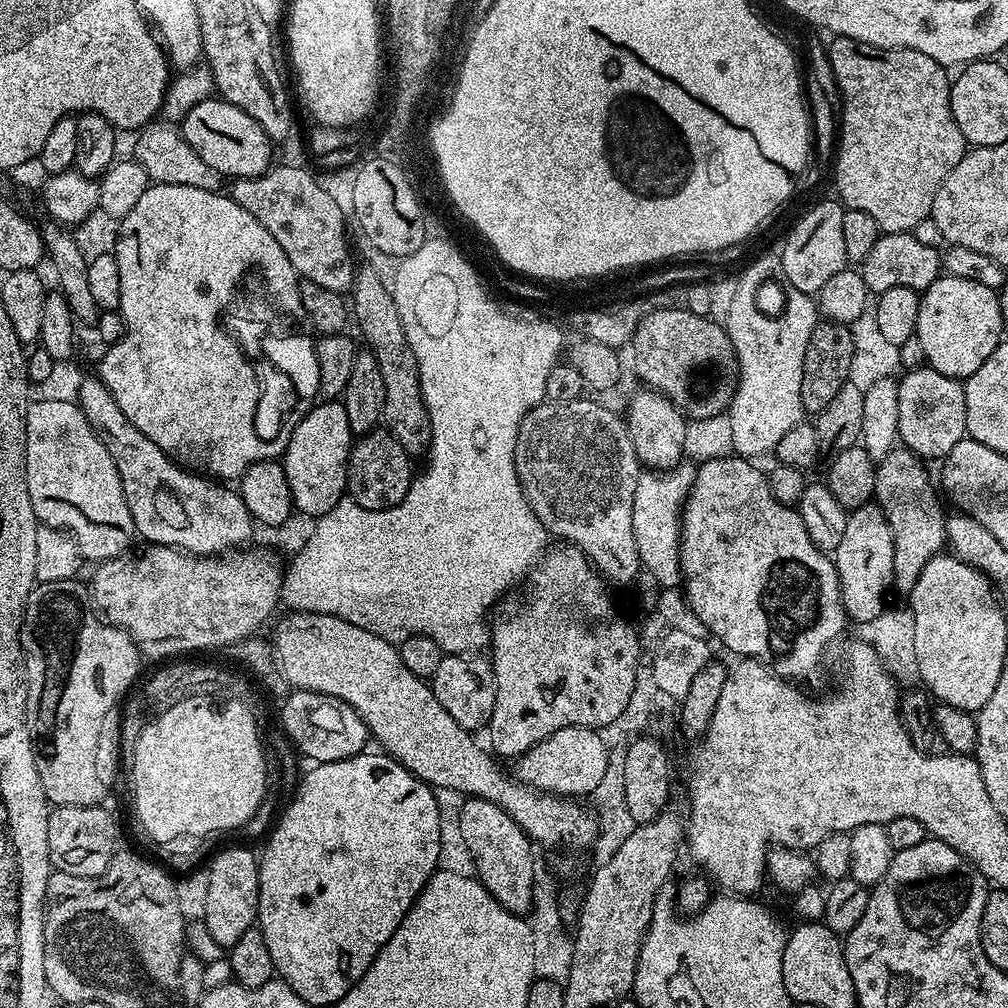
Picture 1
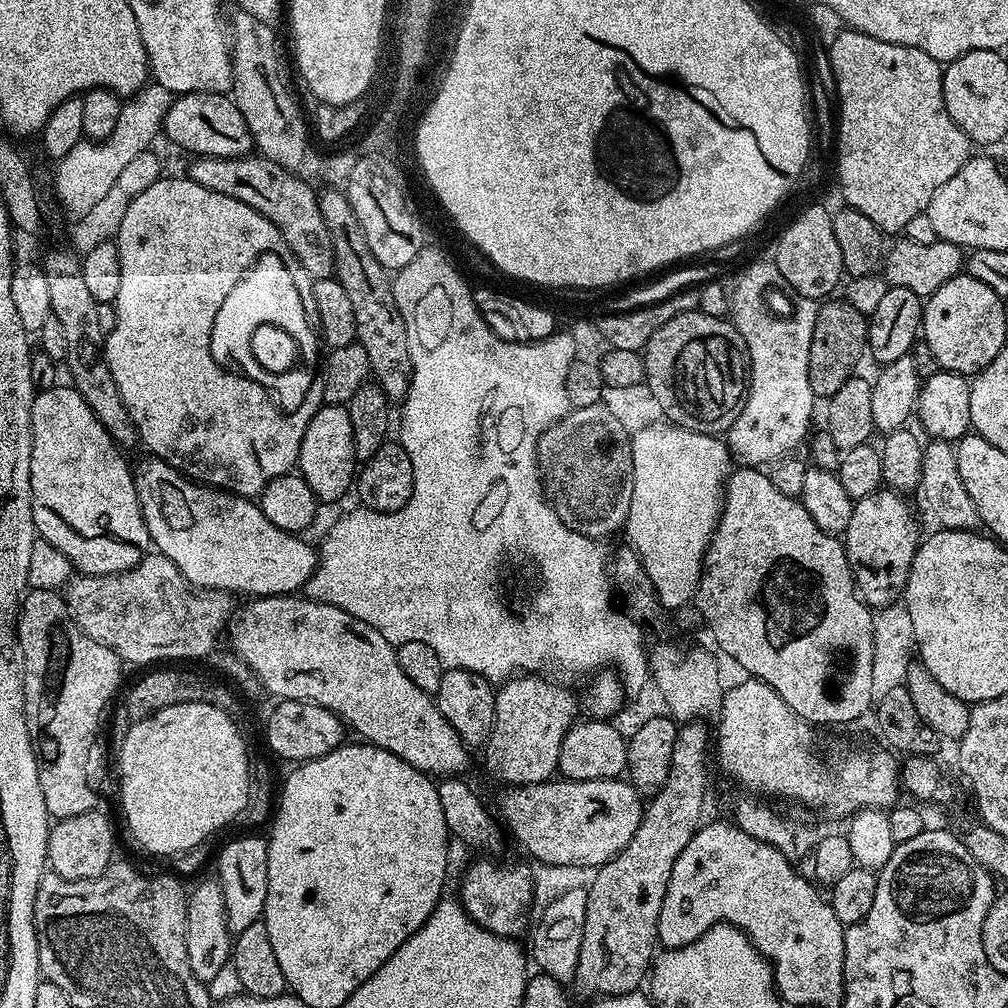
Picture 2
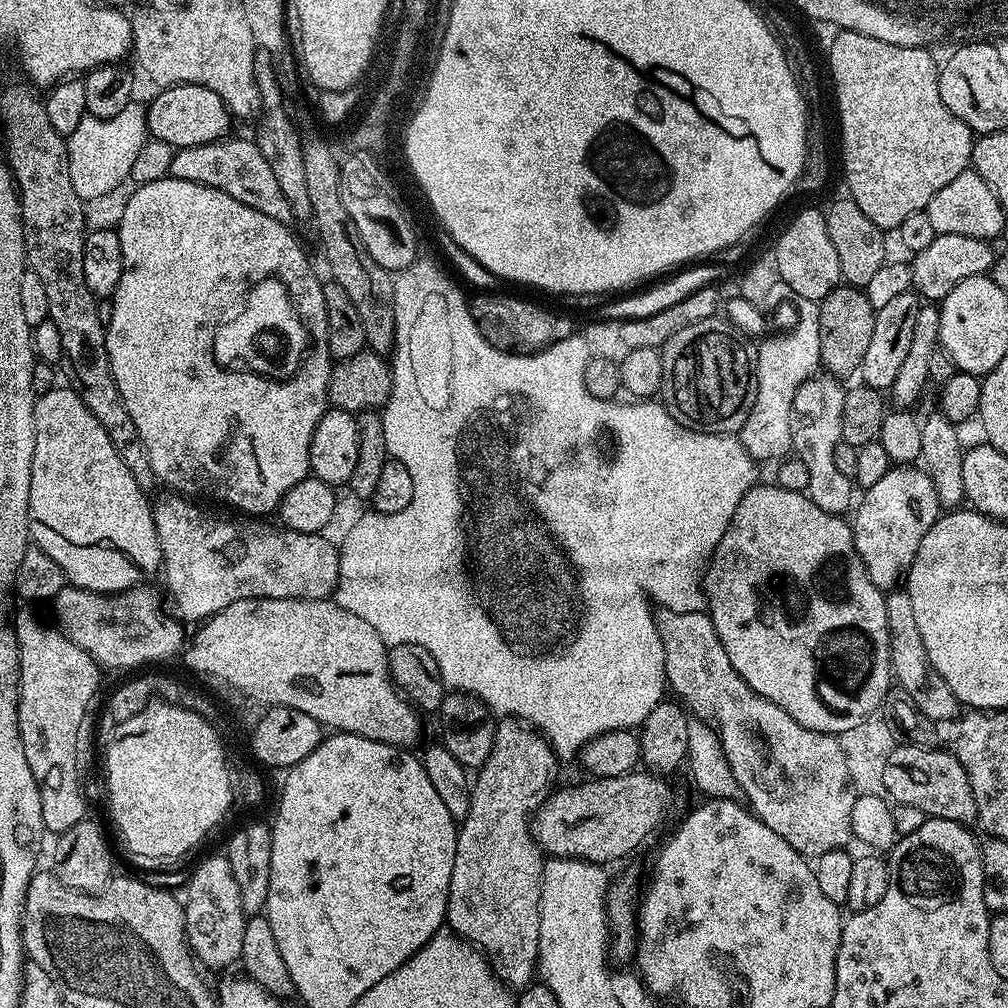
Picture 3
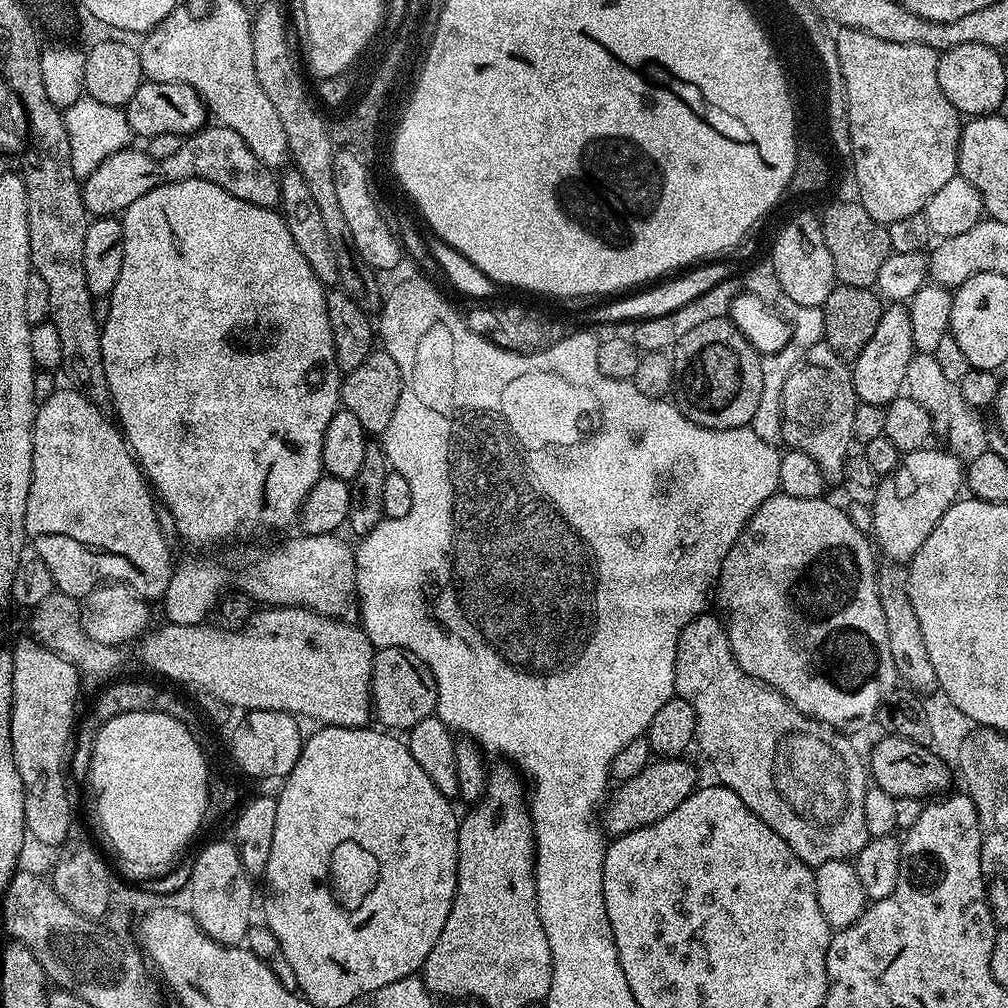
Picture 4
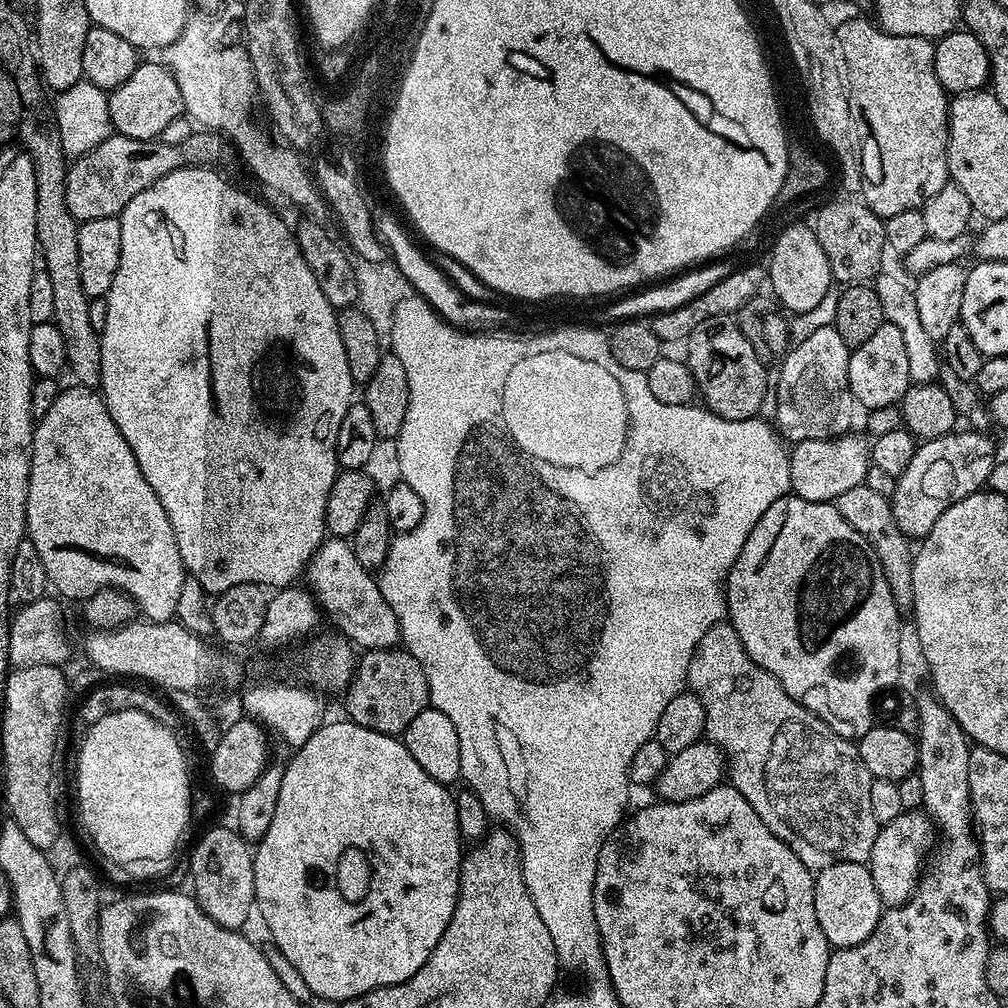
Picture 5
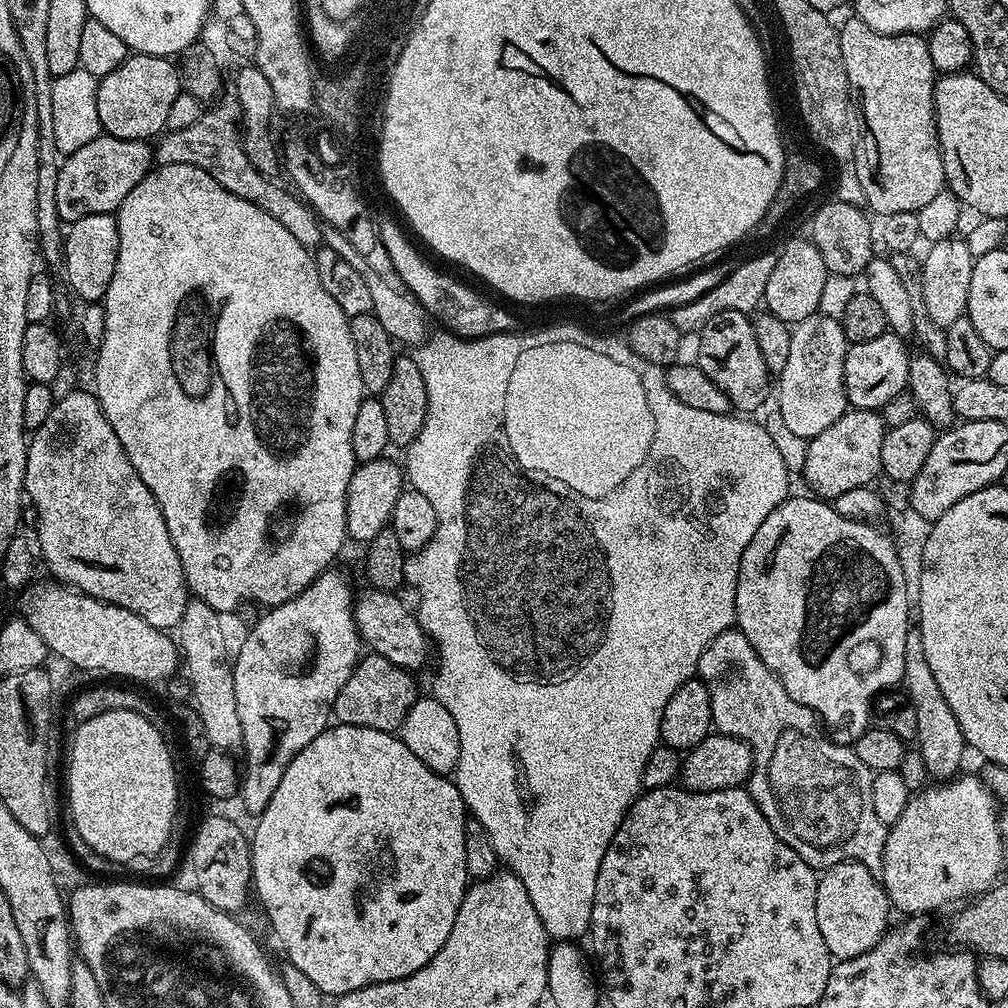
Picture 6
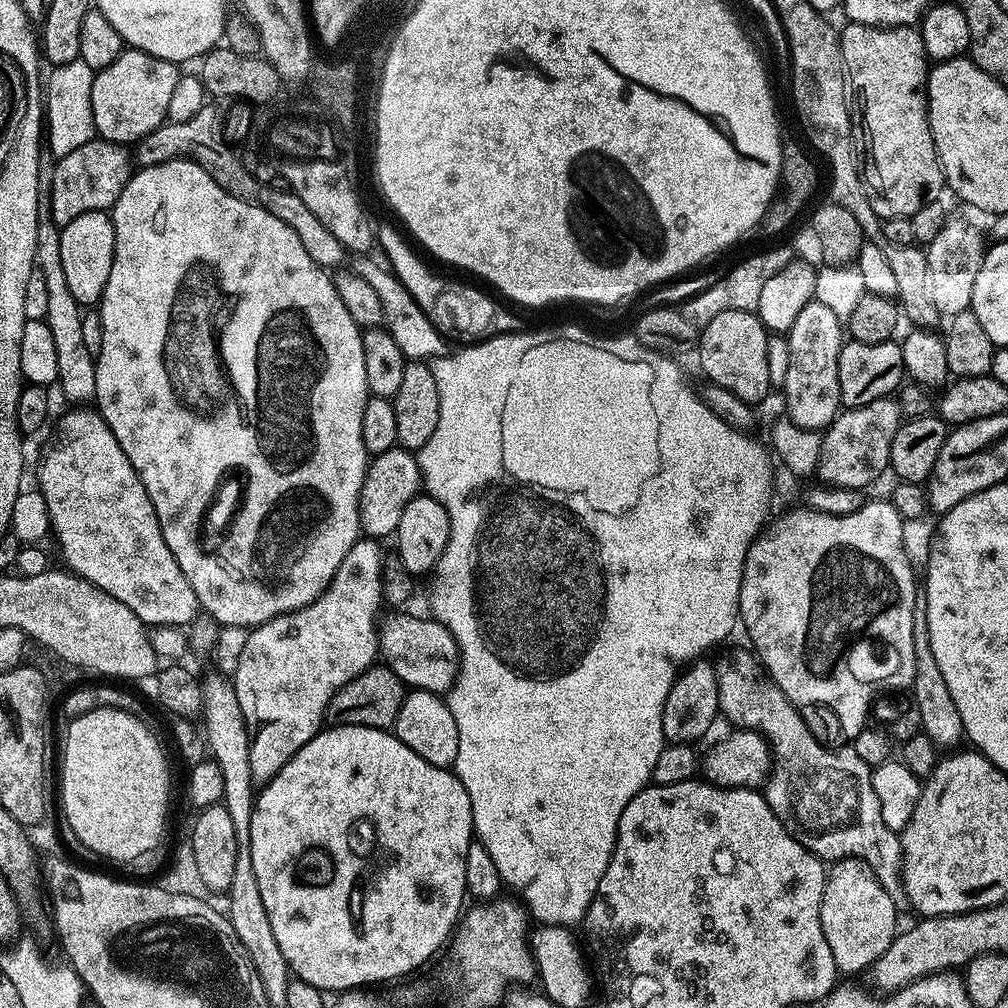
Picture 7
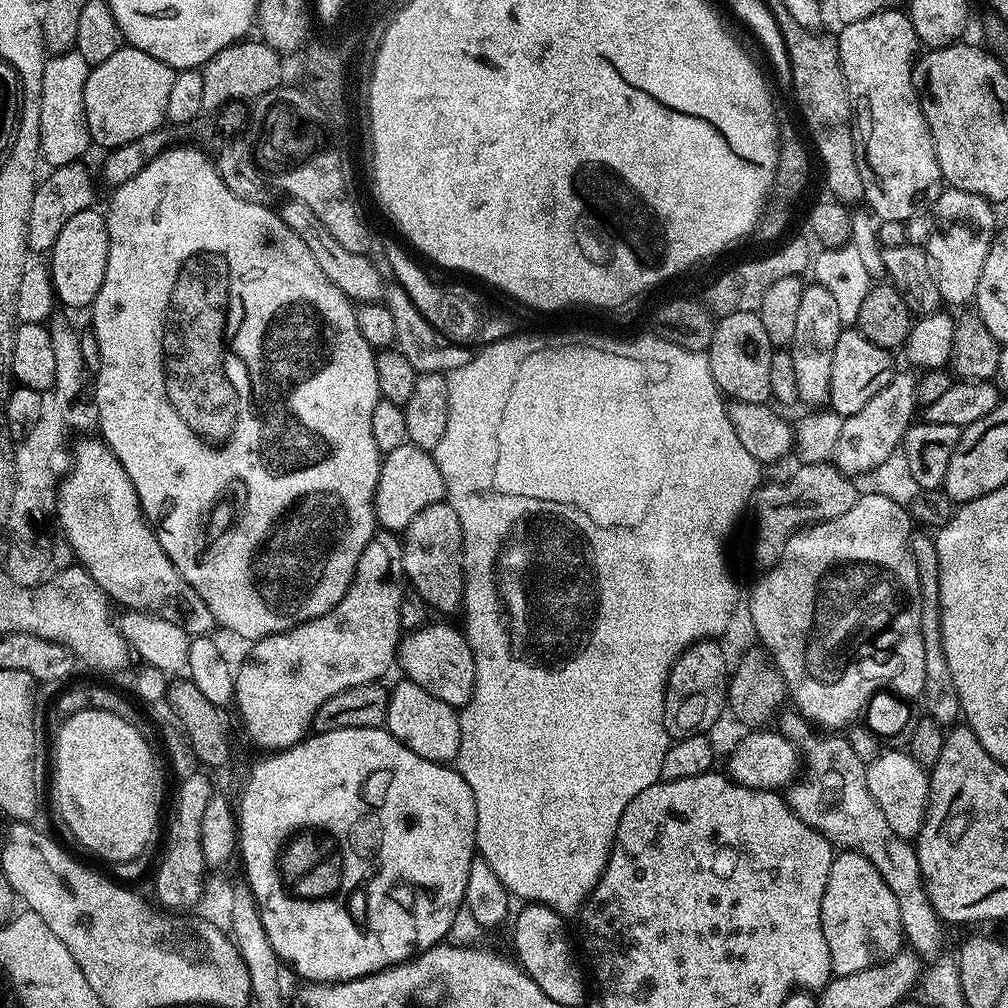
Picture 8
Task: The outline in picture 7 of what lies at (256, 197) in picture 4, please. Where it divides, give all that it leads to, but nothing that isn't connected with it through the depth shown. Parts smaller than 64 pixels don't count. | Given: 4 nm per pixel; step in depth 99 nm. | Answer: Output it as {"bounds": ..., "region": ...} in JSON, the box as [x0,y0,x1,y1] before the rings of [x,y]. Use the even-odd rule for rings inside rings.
{"bounds":[49,138,134,226],"region":[[[99,138],[86,142],[86,146],[78,146],[78,150],[71,154],[59,157],[49,194],[49,210],[53,223],[63,226],[74,222],[78,214],[111,209],[133,171],[134,166],[127,147]]]}

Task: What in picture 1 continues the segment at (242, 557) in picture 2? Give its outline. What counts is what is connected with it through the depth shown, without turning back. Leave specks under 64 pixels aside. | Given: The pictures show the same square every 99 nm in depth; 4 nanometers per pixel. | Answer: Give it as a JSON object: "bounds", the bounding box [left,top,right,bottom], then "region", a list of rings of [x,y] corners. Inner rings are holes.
{"bounds":[78,378,254,556],"region":[[[98,378],[80,384],[78,403],[97,433],[108,443],[110,458],[118,466],[122,490],[134,518],[136,536],[148,544],[165,544],[194,556],[215,556],[240,550],[252,536],[254,521],[239,491],[223,483],[181,468],[166,455],[114,402],[110,390]]]}

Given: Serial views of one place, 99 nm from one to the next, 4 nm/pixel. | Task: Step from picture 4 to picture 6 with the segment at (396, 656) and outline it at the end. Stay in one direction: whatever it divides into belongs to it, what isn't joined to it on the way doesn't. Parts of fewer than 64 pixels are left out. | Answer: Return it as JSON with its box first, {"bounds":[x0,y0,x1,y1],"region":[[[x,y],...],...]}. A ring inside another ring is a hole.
{"bounds":[331,654,418,733],"region":[[[375,654],[365,655],[356,664],[350,678],[346,678],[346,686],[338,690],[338,698],[334,698],[332,703],[331,715],[341,724],[399,733],[410,706],[414,706],[418,699],[416,680],[412,676],[415,675],[409,669],[386,658]]]}

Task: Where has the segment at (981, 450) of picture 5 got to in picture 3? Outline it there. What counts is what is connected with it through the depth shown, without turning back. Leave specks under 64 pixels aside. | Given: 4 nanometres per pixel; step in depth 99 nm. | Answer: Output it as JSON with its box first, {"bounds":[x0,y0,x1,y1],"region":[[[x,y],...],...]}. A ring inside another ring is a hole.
{"bounds":[850,466,942,590],"region":[[[893,466],[874,486],[863,489],[862,495],[854,508],[856,517],[850,520],[854,546],[870,574],[870,582],[881,590],[892,590],[907,577],[926,530],[942,514],[938,490],[934,490],[934,482],[930,482],[923,467]]]}

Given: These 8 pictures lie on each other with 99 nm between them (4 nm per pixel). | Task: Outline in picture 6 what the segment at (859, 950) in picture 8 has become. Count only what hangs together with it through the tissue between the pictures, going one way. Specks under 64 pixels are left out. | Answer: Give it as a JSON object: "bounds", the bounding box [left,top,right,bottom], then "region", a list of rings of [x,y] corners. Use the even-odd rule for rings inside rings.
{"bounds":[816,860,890,960],"region":[[[848,860],[819,873],[816,882],[818,930],[822,930],[822,939],[836,960],[849,960],[872,949],[889,931],[888,912],[890,905],[883,883],[866,865]]]}

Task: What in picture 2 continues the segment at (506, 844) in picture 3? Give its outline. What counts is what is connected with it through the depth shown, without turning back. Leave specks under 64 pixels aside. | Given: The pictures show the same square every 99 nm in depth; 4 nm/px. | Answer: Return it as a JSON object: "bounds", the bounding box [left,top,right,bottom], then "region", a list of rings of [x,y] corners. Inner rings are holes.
{"bounds":[458,674,577,938],"region":[[[516,674],[495,689],[494,726],[482,752],[489,774],[501,780],[501,785],[537,784],[557,775],[564,733],[577,719],[576,696],[544,678],[540,674]],[[488,858],[476,860],[464,872],[464,881],[460,884],[458,899],[464,912],[478,926],[490,930],[499,936],[520,938],[529,927],[528,911],[532,908],[532,872],[524,864],[513,868],[499,868],[491,864]]]}

